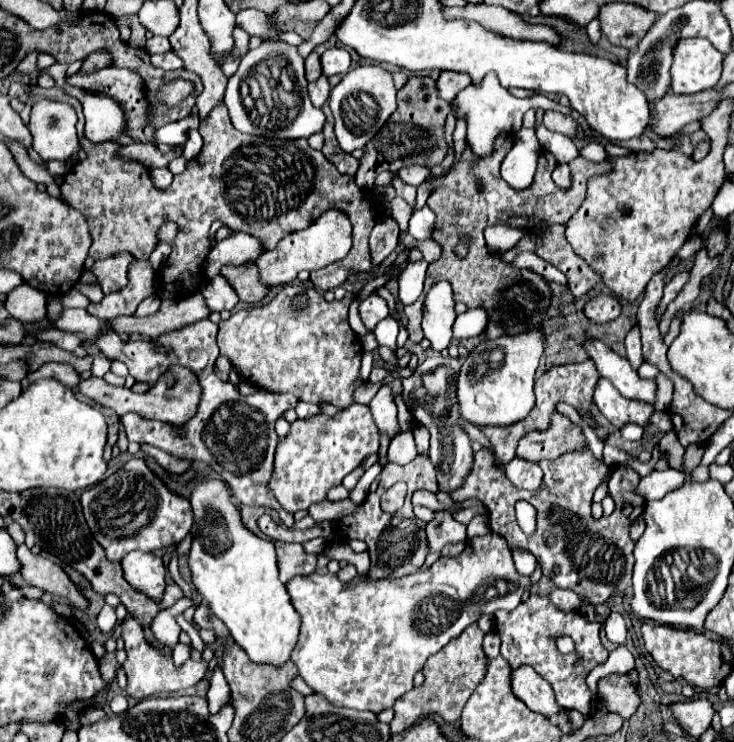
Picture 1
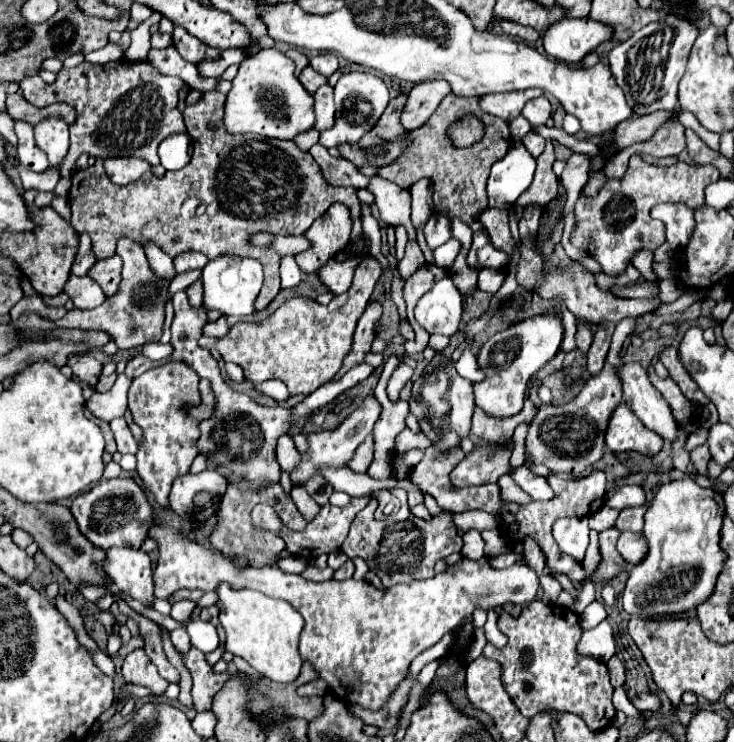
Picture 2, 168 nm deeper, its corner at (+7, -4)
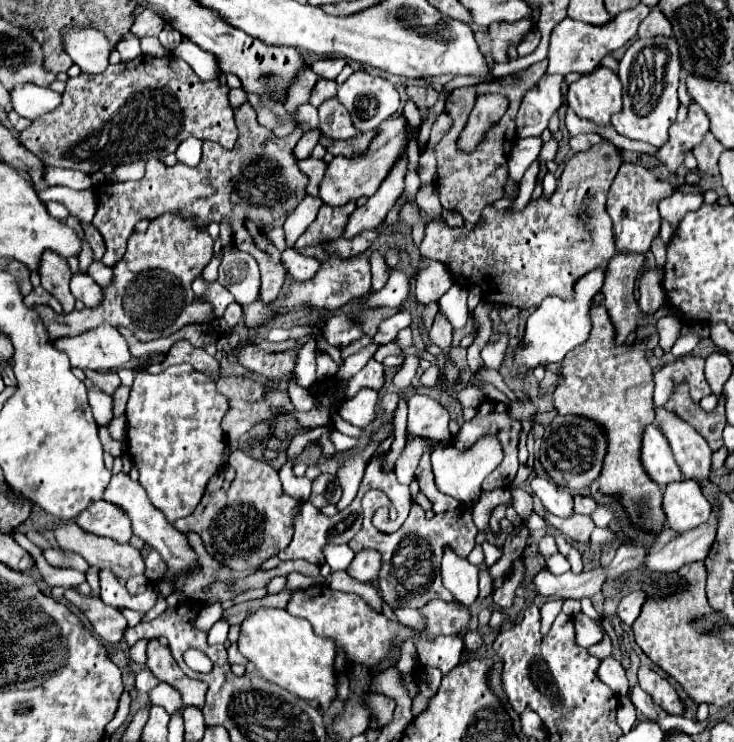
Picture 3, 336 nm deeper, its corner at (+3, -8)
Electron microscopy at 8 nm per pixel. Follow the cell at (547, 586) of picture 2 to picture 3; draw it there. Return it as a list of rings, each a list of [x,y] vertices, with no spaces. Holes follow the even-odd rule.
[[[548,600],[542,606],[542,634],[546,634],[554,622],[554,618],[560,614],[562,610],[562,602],[560,600]]]

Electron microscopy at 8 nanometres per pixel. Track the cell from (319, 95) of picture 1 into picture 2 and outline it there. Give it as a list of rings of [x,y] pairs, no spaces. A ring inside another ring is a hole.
[[[328,84],[320,86],[314,92],[314,108],[316,108],[316,124],[314,124],[314,128],[320,130],[320,132],[334,124],[336,108],[334,108],[332,100],[334,100],[334,90]]]

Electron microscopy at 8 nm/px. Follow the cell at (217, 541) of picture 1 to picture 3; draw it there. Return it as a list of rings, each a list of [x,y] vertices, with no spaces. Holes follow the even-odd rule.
[[[260,608],[242,622],[238,648],[266,680],[298,698],[316,702],[324,710],[338,698],[338,676],[334,668],[336,644],[334,640],[316,636],[308,620],[296,618],[280,608]]]

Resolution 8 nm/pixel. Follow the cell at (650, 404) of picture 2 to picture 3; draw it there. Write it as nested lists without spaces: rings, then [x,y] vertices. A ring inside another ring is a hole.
[[[664,408],[656,410],[656,420],[664,436],[668,438],[674,458],[684,474],[686,480],[706,482],[710,480],[710,464],[712,464],[712,450],[708,442],[690,428],[688,422],[680,420],[676,414],[666,412]]]

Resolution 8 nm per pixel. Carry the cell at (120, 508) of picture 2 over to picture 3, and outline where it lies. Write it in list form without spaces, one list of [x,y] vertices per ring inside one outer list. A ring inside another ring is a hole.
[[[104,500],[90,504],[76,518],[76,522],[86,532],[112,538],[120,544],[128,544],[128,540],[132,538],[132,528],[130,528],[128,516],[120,508],[116,508],[114,504],[108,504]]]

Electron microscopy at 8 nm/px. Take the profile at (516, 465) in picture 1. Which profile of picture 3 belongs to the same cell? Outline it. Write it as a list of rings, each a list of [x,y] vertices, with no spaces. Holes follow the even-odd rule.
[[[534,478],[532,480],[532,490],[534,494],[542,500],[546,510],[558,518],[570,518],[574,514],[572,500],[576,496],[574,490],[570,488],[560,488],[544,478]]]

